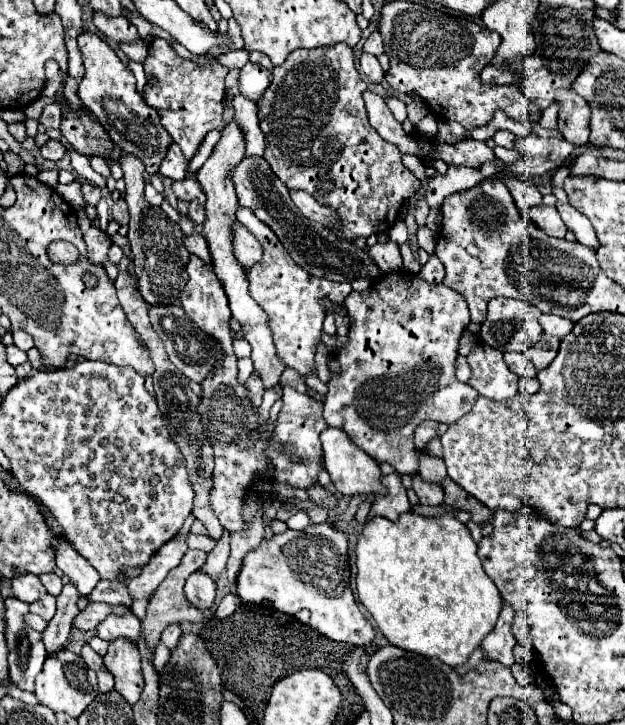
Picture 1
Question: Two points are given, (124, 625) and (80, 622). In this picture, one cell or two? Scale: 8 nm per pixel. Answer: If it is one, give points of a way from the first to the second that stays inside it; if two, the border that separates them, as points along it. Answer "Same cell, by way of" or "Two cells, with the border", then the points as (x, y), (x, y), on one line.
Two cells, with the border (96, 631), (98, 625), (101, 624), (103, 620), (106, 620), (110, 615), (124, 615), (126, 613), (131, 613), (132, 615), (134, 615)

